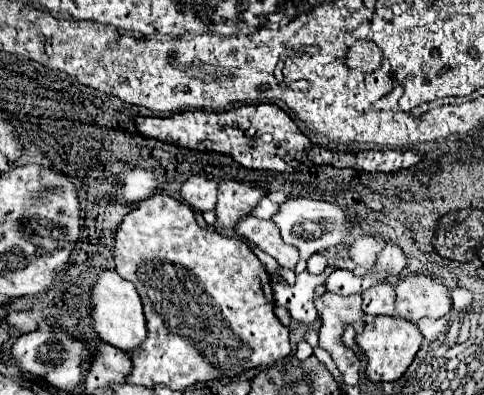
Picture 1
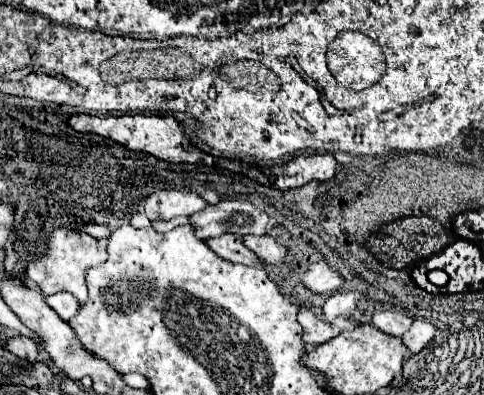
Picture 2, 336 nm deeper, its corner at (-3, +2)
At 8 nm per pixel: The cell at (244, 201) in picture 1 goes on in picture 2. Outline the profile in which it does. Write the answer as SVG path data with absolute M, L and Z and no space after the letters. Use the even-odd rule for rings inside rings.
M224 234L218 238L210 238L206 242L220 258L228 260L228 262L240 262L240 264L248 264L248 266L258 266L258 268L266 268L266 264L262 260L258 260L258 256L244 246L242 236L232 236L232 234Z

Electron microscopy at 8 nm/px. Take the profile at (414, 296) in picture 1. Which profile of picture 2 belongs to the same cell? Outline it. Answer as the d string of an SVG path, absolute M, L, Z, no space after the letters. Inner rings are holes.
M418 318L418 320L414 320L412 328L402 336L402 340L404 340L404 344L408 346L408 350L416 354L416 352L420 352L434 336L436 336L436 326L430 324L428 320L424 320L424 318Z

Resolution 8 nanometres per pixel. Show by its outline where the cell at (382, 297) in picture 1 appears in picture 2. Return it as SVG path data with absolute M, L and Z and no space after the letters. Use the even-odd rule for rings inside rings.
M378 310L374 312L374 318L372 318L372 326L392 336L402 336L410 328L410 324L412 324L410 316L394 310Z

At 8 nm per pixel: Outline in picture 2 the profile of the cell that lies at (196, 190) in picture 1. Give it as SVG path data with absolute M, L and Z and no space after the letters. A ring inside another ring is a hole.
M158 190L146 198L146 216L150 220L172 220L204 210L208 202L188 190Z

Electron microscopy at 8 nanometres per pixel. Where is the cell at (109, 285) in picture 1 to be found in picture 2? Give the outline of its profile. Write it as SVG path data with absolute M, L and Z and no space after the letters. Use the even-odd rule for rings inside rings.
M58 228L48 236L44 256L40 256L28 264L26 276L40 286L44 296L50 296L56 292L70 292L78 298L80 304L84 304L84 300L88 300L86 272L88 272L88 268L102 264L106 258L108 258L106 250L98 244L98 240L94 236L84 234L84 232L72 232L66 228Z

